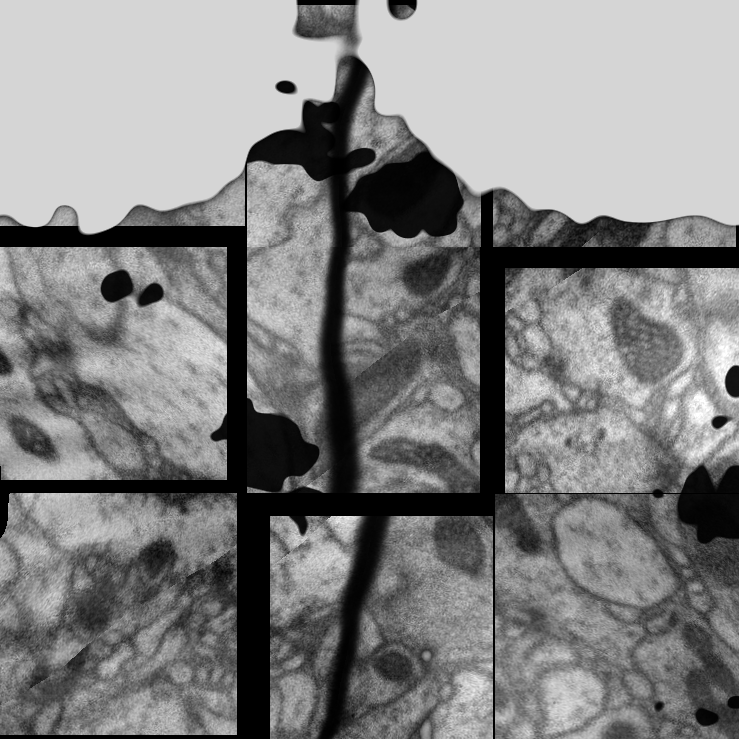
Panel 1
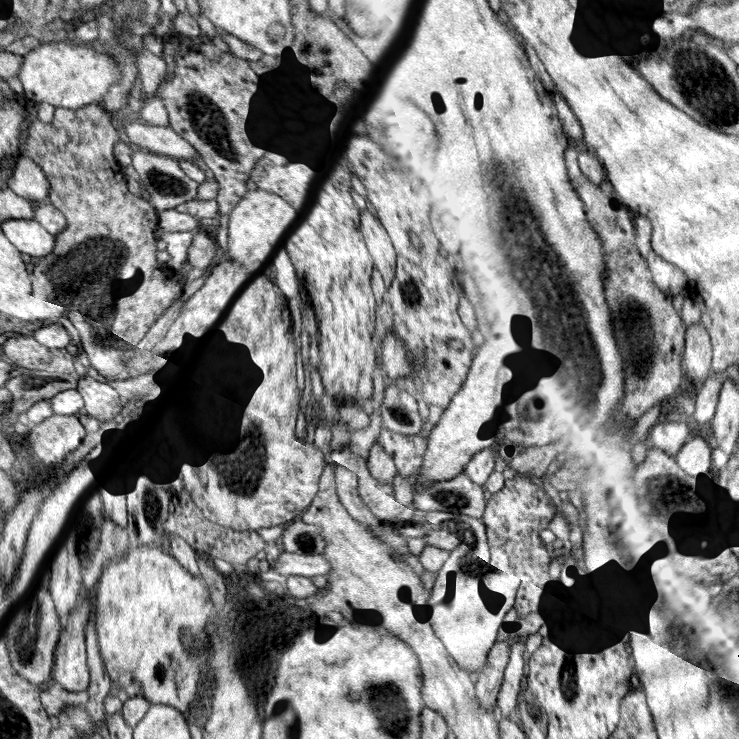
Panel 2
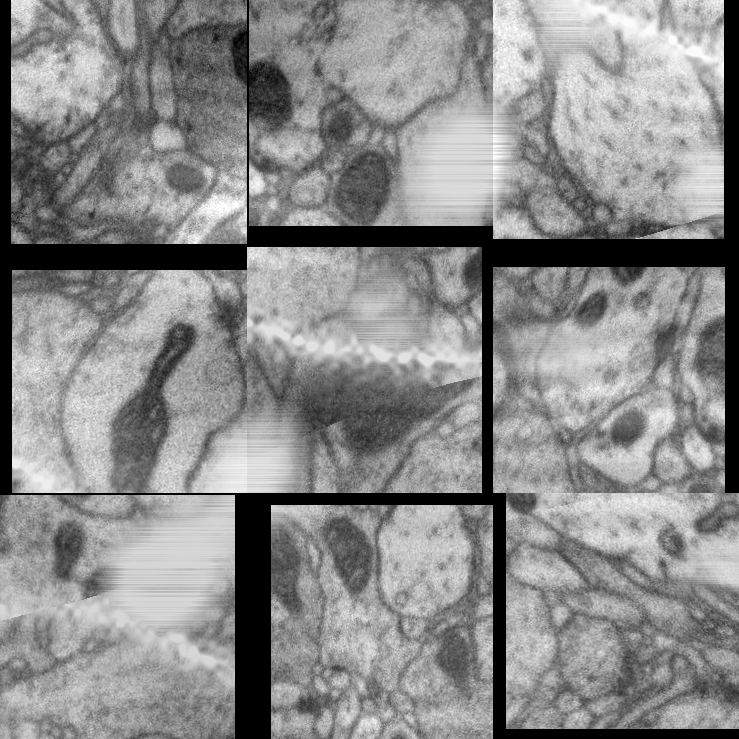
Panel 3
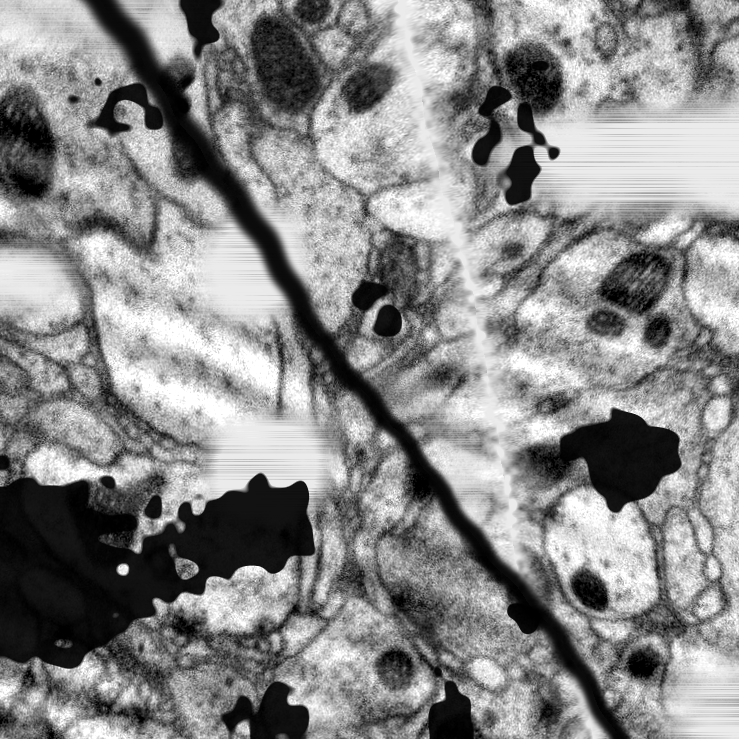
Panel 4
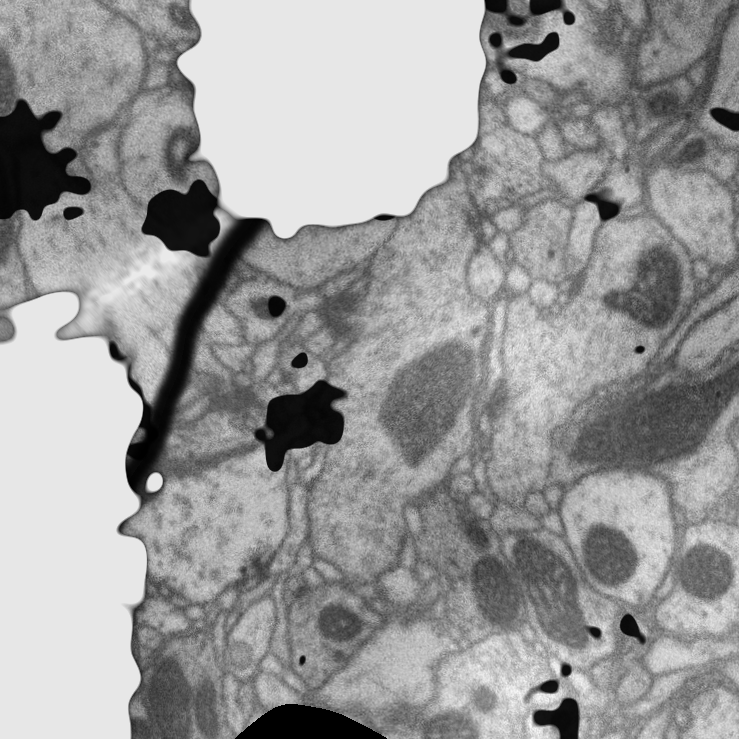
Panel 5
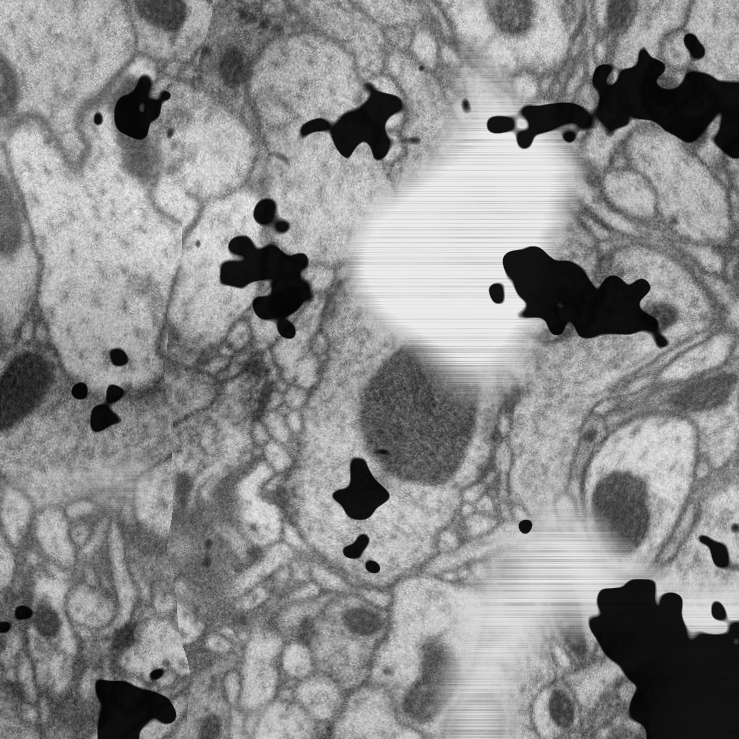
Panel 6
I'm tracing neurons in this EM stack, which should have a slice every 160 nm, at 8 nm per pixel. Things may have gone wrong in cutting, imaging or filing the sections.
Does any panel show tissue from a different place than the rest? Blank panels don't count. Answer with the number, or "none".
2

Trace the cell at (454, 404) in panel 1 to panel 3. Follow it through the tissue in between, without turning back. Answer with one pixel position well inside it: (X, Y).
(472, 412)

